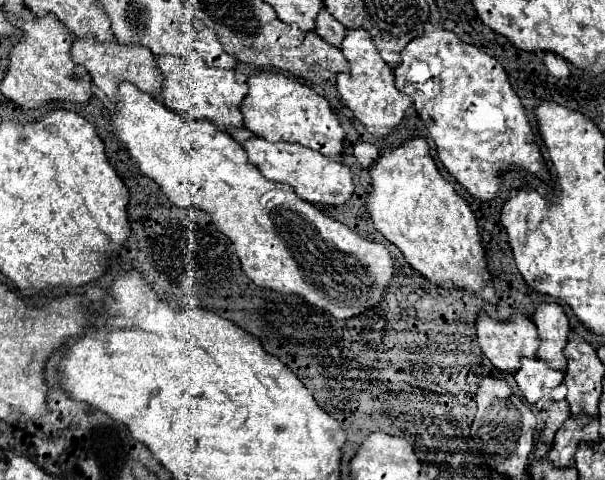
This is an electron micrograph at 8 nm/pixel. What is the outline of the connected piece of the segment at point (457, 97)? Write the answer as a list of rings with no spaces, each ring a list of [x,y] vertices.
[[[435,30],[423,32],[423,36],[413,38],[401,52],[401,66],[395,68],[395,88],[411,96],[417,114],[427,126],[435,146],[437,156],[445,170],[479,202],[491,202],[501,194],[501,174],[509,168],[521,168],[535,174],[539,180],[549,182],[547,166],[539,154],[533,128],[527,120],[525,108],[519,96],[513,92],[503,66],[481,52],[479,48],[461,42],[453,32]]]

